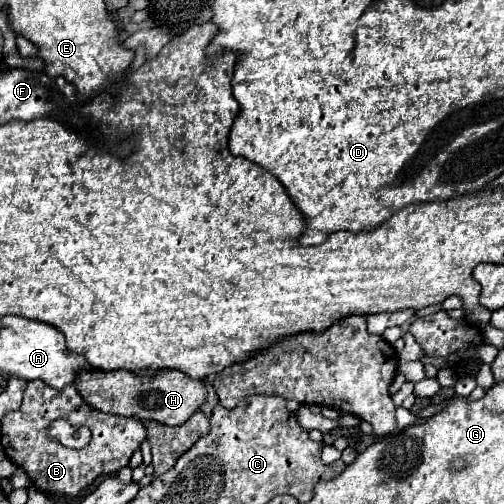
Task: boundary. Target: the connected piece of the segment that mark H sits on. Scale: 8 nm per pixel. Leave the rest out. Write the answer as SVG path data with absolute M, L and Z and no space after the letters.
M96 369L94 373L82 371L82 375L78 375L76 379L76 387L82 397L98 411L138 417L140 421L158 421L164 425L182 425L184 421L188 421L190 415L200 411L208 397L204 381L190 379L176 369L162 369L162 373L156 373L156 377L126 373L124 369L114 373L102 373Z

